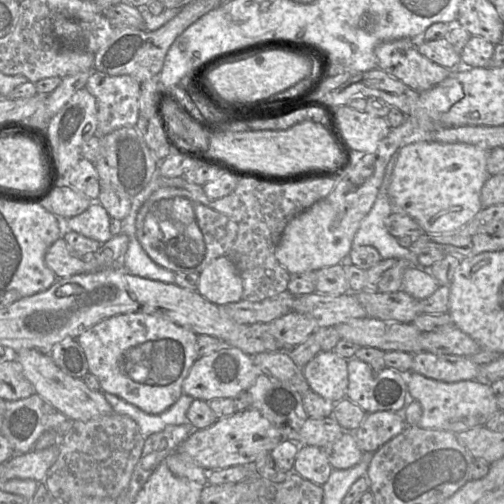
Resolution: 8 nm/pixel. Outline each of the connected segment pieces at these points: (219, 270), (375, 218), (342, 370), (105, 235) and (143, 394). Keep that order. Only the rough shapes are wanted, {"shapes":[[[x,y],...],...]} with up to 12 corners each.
{"shapes":[[[226,255],[200,272],[197,292],[217,306],[242,300]],[[397,153],[386,166],[376,200],[353,238],[381,259],[404,259],[418,270],[417,255],[401,247],[385,226],[393,212],[388,188]],[[320,352],[303,367],[309,388],[346,398],[348,362]],[[98,201],[69,218],[70,230],[102,244],[113,236]],[[164,317],[76,340],[103,393],[148,414],[183,394],[197,336]]]}

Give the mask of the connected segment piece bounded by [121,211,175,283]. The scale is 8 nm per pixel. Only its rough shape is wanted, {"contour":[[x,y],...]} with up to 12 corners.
{"contour":[[131,211],[122,220],[129,238],[123,269],[132,275],[175,283],[175,273],[157,265],[144,251],[132,225]]}

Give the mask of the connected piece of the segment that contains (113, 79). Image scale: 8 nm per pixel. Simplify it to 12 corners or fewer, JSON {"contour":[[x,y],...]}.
{"contour":[[94,71],[99,137],[135,127],[140,85]]}

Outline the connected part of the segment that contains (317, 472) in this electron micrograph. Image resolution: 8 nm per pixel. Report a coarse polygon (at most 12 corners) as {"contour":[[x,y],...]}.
{"contour":[[299,446],[293,471],[322,486],[333,471],[323,449]]}

